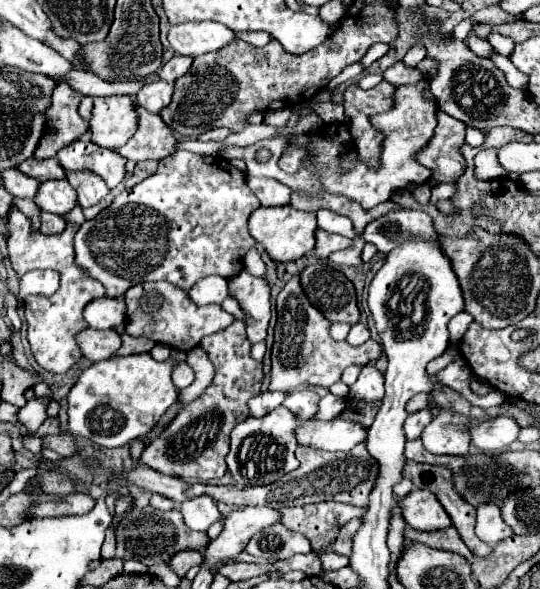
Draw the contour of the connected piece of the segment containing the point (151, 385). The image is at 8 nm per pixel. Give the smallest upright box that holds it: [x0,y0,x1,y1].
[68,353,178,447]

